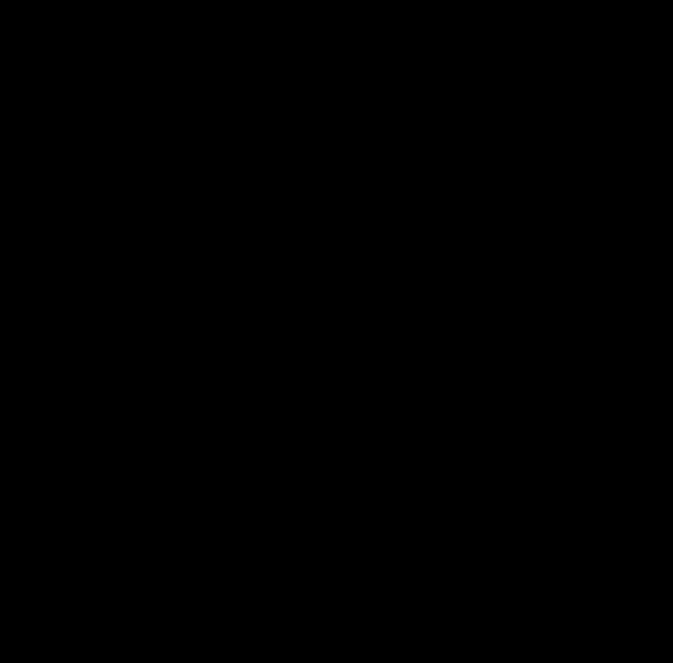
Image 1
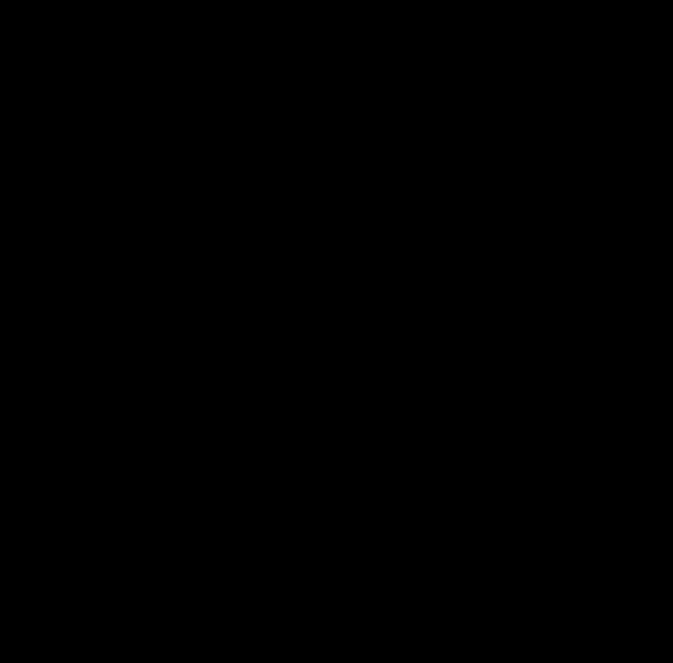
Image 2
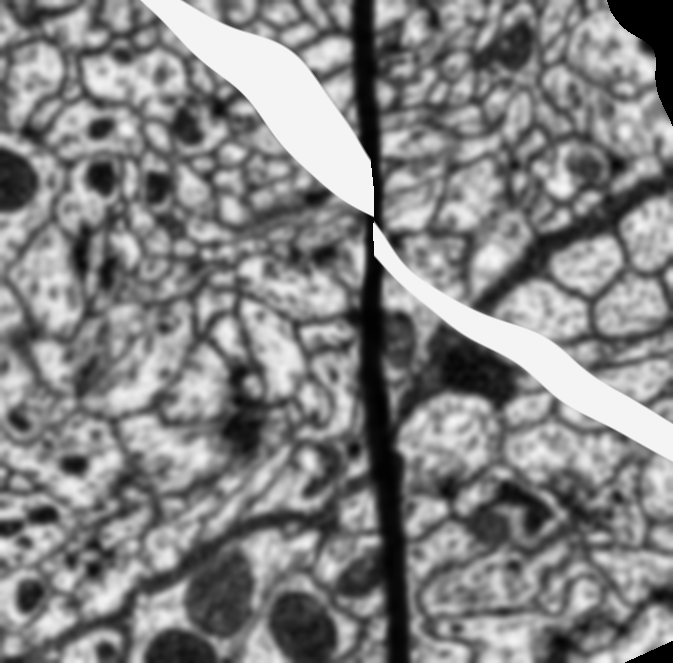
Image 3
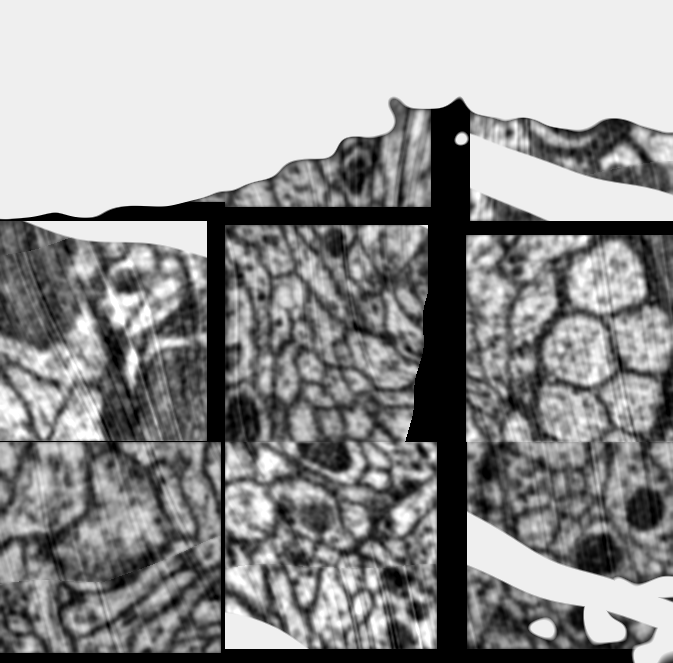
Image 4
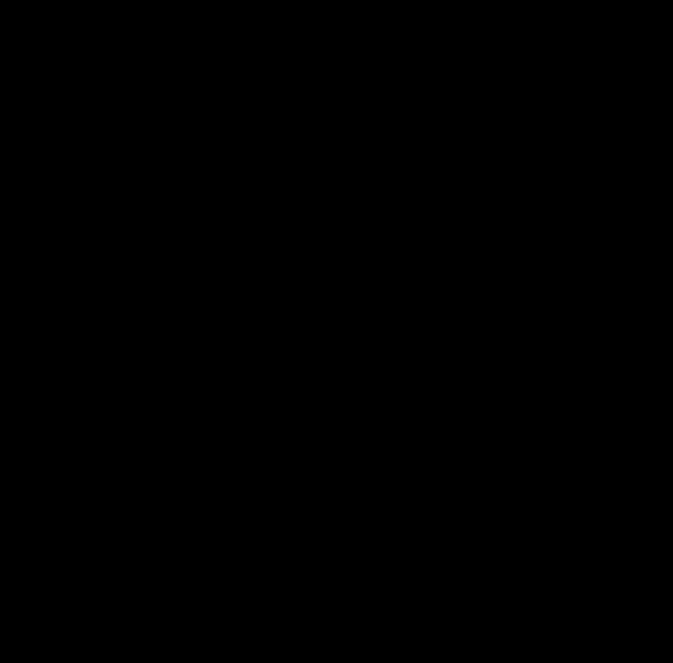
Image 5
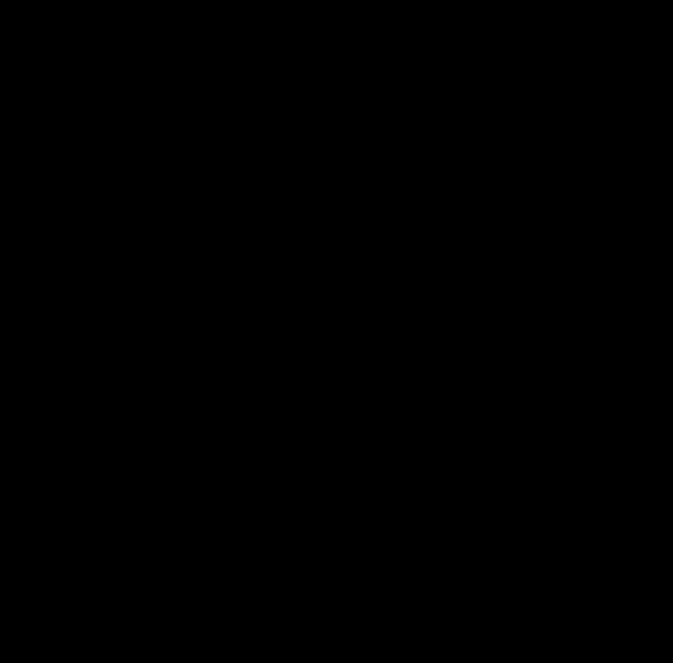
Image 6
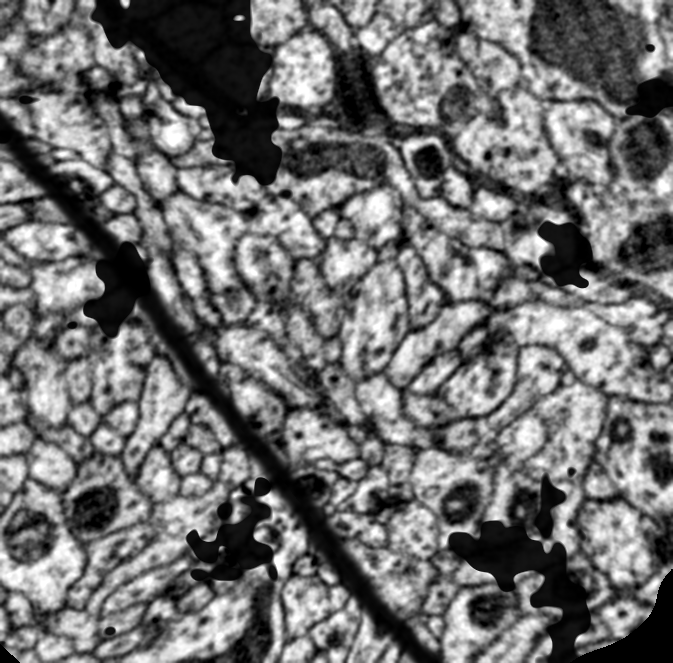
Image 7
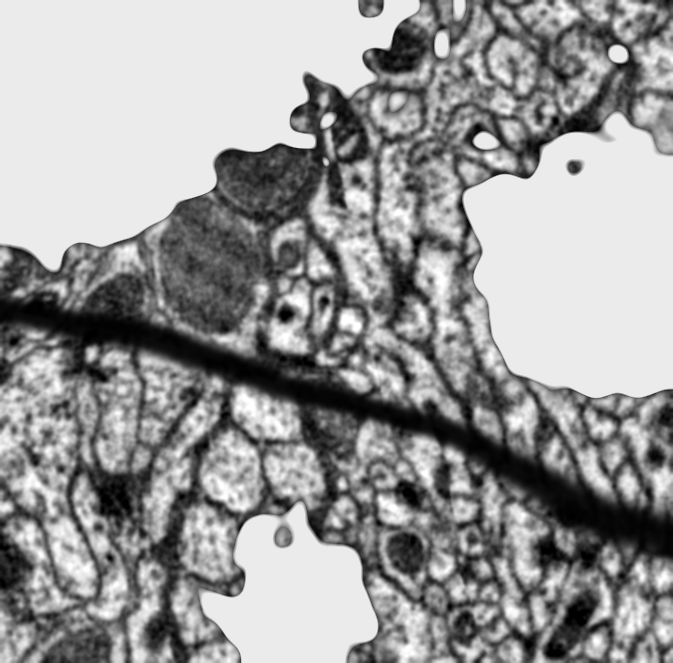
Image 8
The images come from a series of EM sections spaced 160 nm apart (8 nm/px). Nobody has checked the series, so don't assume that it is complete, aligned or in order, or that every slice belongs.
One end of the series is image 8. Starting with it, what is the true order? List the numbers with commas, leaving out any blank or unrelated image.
8, 4, 7, 3

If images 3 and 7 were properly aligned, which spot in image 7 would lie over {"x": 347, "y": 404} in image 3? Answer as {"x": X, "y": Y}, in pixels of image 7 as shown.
{"x": 478, "y": 241}

